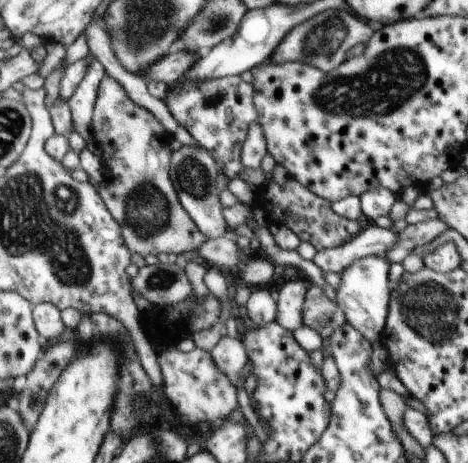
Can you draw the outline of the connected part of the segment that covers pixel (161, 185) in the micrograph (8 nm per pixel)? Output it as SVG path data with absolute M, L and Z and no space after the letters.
M105 75L98 88L97 99L91 121L92 135L101 147L99 156L106 164L104 181L95 188L103 199L105 207L113 215L113 219L121 225L123 241L131 253L139 253L142 257L146 255L159 255L159 253L187 253L198 251L207 237L195 225L194 219L183 209L179 202L174 183L171 182L171 147L169 139L171 136L163 129L163 125L143 107L133 103L125 89L109 75Z

